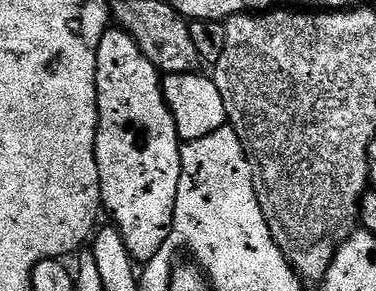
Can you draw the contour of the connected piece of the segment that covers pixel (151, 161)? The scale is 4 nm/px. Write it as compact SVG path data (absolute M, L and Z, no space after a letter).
M114 26L102 35L96 54L96 94L98 95L98 129L96 130L96 166L100 174L102 207L112 219L128 246L135 262L156 258L160 246L168 238L174 224L176 190L180 186L182 150L176 130L176 122L166 105L162 93L162 76L158 68L144 58L140 46L132 37Z

